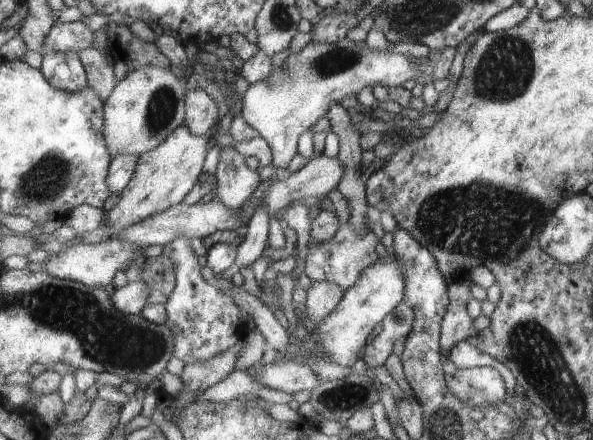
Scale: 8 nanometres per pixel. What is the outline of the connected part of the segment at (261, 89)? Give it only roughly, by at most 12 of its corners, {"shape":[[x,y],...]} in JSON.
{"shape":[[310,41],[239,115],[287,169],[301,135],[367,87],[432,84],[428,57]]}

